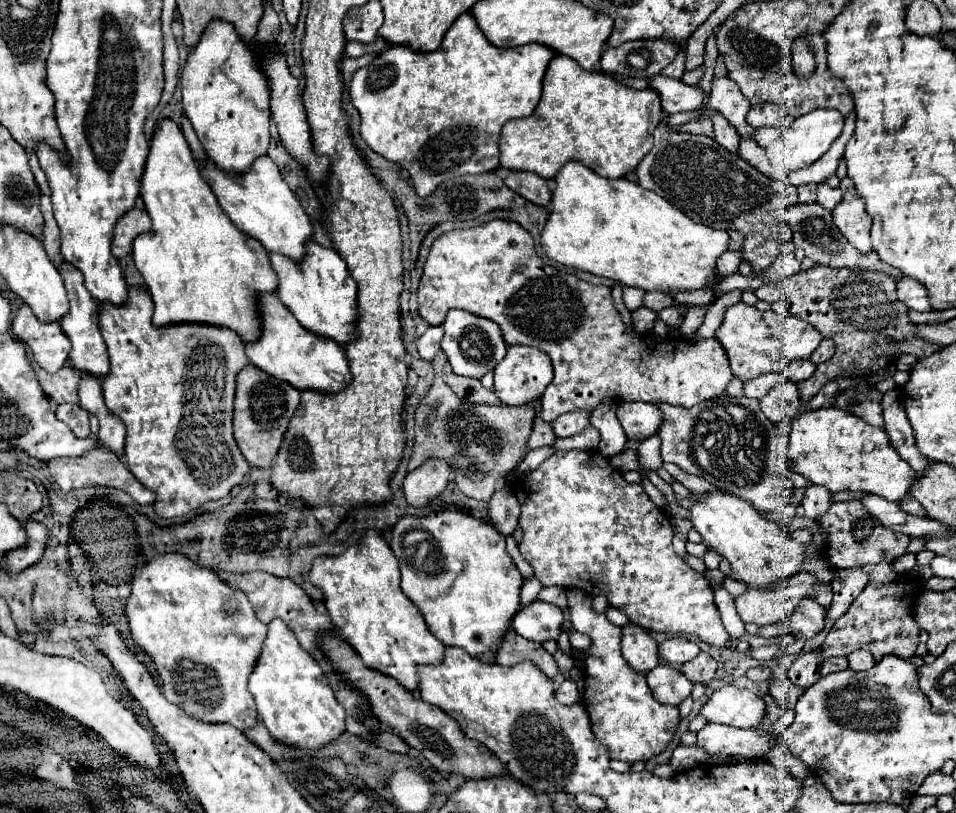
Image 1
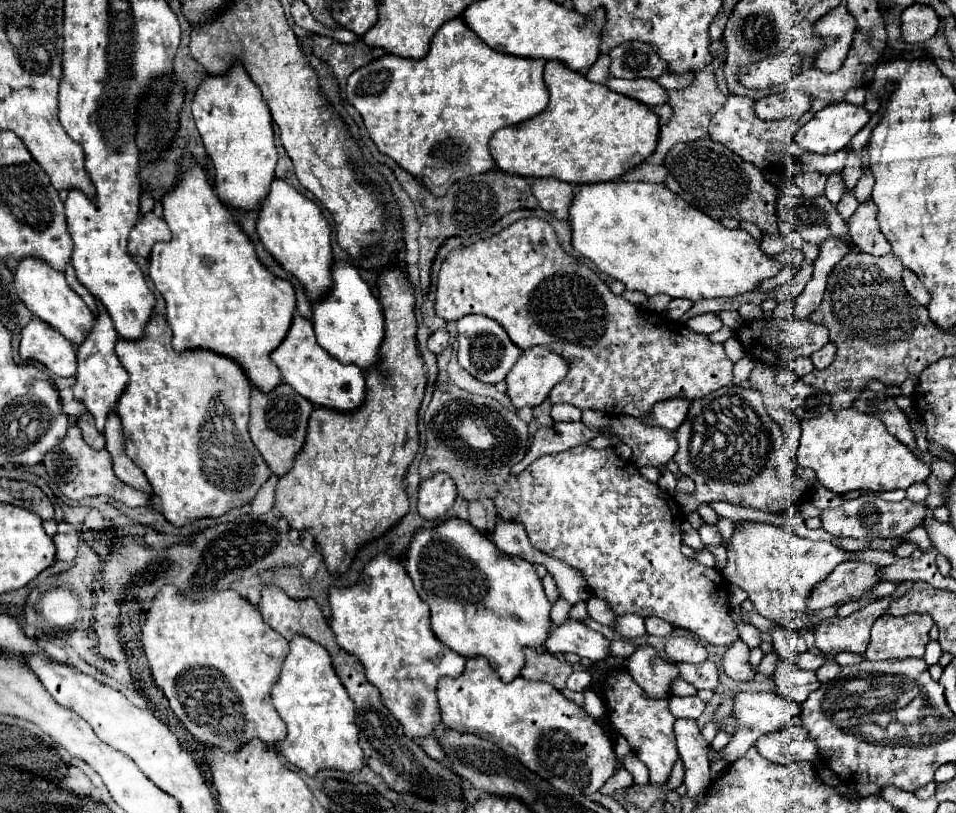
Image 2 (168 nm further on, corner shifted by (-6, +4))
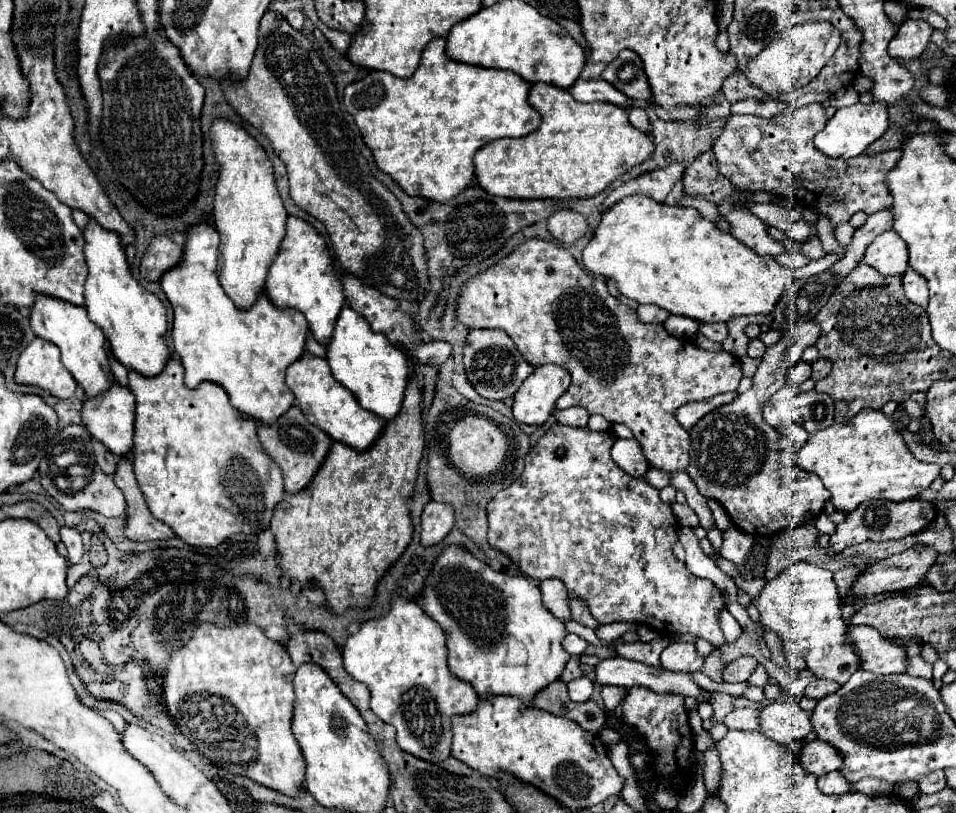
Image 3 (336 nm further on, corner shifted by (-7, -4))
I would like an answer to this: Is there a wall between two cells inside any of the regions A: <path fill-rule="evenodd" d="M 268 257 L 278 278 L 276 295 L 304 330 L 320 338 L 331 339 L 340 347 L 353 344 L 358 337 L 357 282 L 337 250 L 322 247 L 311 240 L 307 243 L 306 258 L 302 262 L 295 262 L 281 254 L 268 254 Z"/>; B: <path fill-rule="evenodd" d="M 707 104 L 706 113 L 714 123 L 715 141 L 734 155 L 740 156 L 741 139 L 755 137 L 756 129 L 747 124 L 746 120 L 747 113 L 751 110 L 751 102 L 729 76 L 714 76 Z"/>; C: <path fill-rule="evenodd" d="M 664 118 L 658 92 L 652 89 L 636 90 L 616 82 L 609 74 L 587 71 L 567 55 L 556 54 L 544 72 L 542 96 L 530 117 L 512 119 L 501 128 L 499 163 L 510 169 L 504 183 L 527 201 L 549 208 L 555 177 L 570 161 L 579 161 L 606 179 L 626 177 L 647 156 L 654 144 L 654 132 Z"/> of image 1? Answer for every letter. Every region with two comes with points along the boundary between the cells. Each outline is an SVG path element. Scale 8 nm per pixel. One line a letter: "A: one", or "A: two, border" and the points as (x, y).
A: one
B: two, border (708, 108), (716, 110), (736, 130), (741, 138)
C: two, border (511, 171), (527, 170), (535, 172), (551, 182)

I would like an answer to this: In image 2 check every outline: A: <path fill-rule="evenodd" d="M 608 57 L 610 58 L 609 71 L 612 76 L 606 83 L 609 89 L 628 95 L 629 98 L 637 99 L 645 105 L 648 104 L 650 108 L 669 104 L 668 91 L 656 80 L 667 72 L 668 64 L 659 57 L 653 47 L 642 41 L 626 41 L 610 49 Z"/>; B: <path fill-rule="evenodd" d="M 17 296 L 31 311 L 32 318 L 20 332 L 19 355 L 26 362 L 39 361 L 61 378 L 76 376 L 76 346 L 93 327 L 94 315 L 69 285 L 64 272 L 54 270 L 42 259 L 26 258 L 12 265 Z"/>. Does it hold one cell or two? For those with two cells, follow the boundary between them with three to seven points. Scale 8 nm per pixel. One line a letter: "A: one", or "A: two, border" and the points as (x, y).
A: two, border (612, 78), (646, 77), (655, 80)
B: two, border (32, 316), (37, 316), (53, 328), (56, 328), (75, 346)

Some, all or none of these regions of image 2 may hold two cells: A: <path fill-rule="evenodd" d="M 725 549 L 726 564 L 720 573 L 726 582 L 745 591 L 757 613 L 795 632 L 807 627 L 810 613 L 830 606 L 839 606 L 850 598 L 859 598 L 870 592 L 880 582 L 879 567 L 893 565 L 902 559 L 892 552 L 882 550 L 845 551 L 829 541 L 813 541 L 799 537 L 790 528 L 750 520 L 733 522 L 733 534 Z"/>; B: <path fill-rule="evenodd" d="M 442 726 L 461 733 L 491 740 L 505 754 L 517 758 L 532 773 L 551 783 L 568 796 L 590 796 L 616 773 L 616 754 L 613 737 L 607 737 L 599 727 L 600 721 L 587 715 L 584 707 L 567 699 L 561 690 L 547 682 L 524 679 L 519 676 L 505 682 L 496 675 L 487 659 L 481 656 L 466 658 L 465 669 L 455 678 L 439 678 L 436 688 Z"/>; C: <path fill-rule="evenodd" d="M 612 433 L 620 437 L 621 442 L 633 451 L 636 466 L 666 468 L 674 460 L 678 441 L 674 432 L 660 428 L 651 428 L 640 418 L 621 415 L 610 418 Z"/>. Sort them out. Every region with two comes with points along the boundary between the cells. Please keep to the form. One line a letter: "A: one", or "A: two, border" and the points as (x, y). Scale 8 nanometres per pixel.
A: two, border (878, 567), (875, 564), (863, 561), (840, 562), (811, 589), (806, 600), (809, 613)
B: one
C: one

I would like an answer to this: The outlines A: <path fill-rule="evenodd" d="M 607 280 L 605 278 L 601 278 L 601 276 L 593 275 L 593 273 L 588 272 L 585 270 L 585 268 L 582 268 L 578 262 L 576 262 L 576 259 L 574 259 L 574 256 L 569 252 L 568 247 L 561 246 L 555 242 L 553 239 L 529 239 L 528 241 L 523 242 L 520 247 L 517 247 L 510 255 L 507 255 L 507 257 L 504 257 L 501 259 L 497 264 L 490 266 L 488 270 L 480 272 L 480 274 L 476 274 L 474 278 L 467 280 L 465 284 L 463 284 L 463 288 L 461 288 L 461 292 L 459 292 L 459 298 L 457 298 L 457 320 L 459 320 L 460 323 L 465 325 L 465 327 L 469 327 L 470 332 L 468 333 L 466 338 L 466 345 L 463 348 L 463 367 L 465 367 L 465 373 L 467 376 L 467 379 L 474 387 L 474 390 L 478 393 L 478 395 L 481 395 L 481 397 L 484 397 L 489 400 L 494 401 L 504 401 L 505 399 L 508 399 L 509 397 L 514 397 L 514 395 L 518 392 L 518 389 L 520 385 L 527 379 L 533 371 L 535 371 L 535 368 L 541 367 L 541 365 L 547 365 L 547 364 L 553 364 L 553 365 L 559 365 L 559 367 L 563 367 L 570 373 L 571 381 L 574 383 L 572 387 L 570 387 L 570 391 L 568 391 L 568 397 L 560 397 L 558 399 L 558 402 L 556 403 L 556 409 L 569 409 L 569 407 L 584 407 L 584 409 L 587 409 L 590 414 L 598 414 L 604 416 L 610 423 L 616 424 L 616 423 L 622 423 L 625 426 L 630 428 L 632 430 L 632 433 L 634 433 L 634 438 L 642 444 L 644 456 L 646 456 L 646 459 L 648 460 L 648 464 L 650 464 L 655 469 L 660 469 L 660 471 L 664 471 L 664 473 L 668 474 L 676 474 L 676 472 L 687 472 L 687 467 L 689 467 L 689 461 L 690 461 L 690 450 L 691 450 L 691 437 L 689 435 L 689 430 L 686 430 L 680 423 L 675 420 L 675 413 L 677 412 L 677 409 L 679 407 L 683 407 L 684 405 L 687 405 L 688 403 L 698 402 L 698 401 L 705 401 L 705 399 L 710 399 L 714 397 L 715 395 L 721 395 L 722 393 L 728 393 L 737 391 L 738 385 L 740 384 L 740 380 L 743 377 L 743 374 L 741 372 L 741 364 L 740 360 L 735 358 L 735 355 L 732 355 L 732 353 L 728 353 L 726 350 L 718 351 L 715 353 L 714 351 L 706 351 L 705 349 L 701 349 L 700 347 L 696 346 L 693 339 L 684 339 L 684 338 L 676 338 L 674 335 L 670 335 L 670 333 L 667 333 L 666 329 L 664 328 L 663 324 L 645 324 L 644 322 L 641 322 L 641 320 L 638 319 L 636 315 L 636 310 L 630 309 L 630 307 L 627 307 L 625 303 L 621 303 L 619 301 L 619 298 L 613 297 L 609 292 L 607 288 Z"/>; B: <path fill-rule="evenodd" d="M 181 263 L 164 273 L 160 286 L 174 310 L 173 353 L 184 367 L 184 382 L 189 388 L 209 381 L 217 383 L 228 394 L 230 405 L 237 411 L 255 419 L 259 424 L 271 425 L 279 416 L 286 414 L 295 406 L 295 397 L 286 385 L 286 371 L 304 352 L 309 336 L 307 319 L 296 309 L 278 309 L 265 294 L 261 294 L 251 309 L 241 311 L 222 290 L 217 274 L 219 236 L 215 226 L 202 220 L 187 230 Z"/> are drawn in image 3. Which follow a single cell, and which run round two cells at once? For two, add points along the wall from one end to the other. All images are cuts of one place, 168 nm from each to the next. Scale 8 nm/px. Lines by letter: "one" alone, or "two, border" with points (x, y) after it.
A: two, border (470, 329), (501, 328), (513, 342), (516, 349), (535, 367)
B: one

